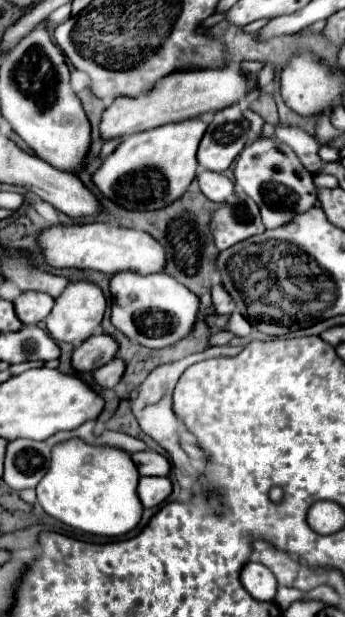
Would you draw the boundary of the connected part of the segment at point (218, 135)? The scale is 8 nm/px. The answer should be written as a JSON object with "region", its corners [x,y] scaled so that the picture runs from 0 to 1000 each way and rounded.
{"region":[[[690,170],[655,173],[614,186],[614,199],[597,209],[597,219],[574,241],[574,267],[603,277],[655,277],[690,248],[719,232],[725,199],[701,186]]]}

